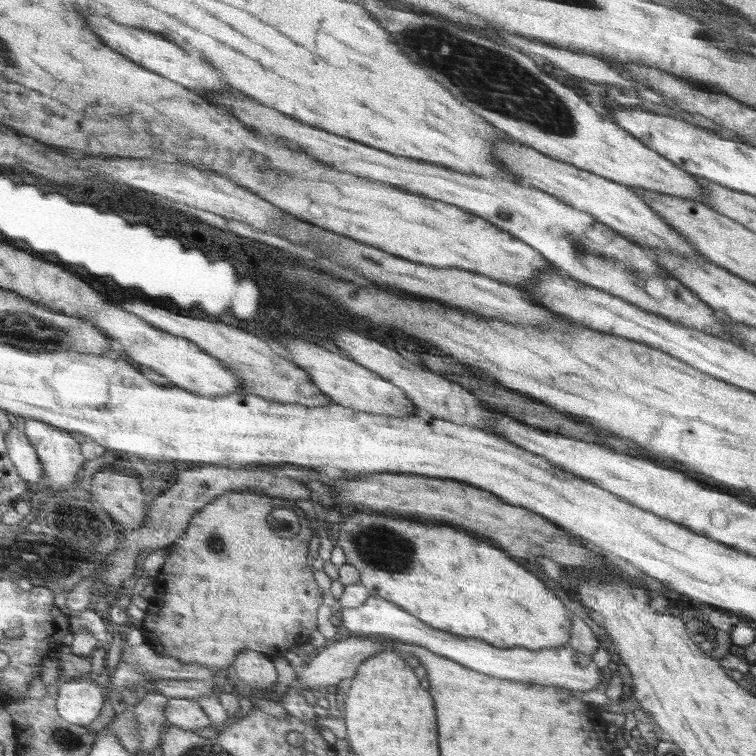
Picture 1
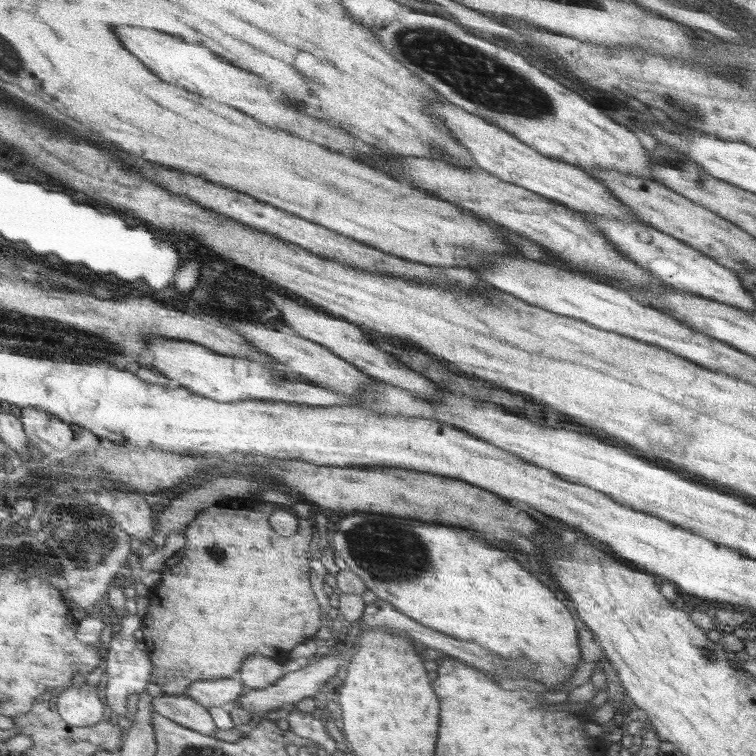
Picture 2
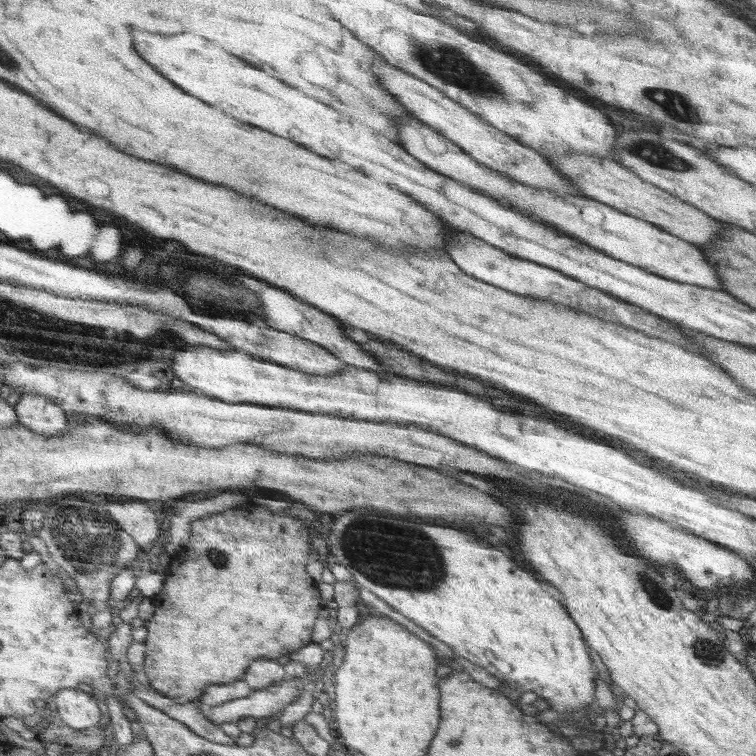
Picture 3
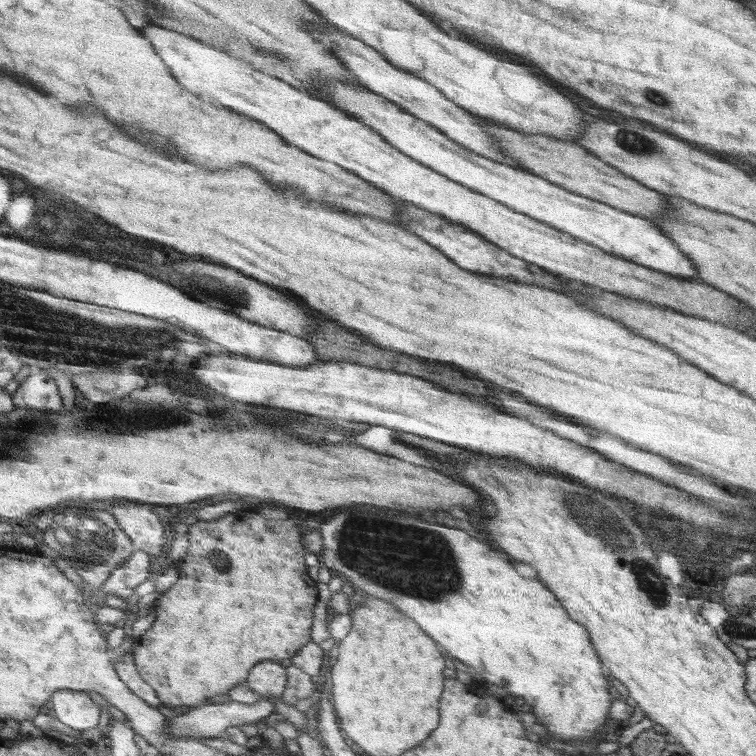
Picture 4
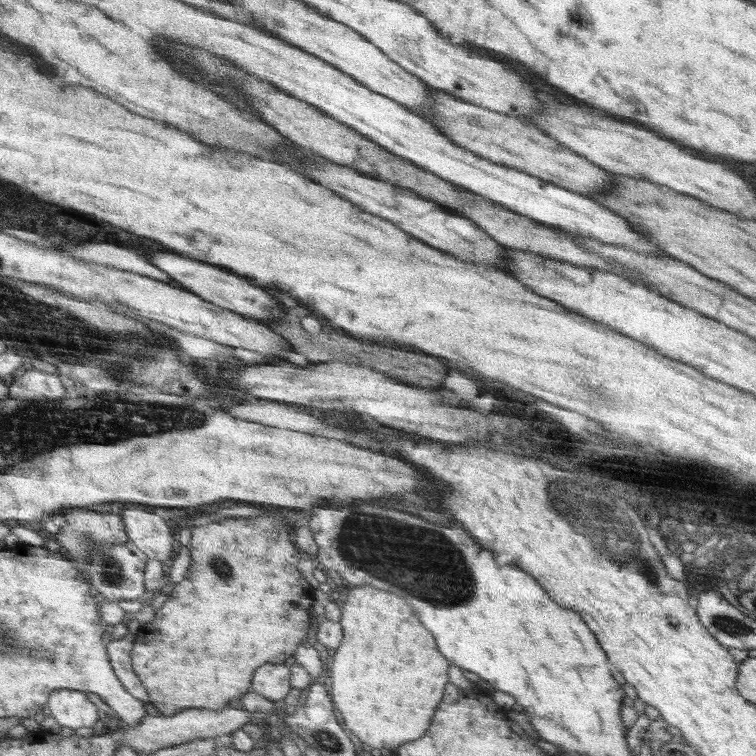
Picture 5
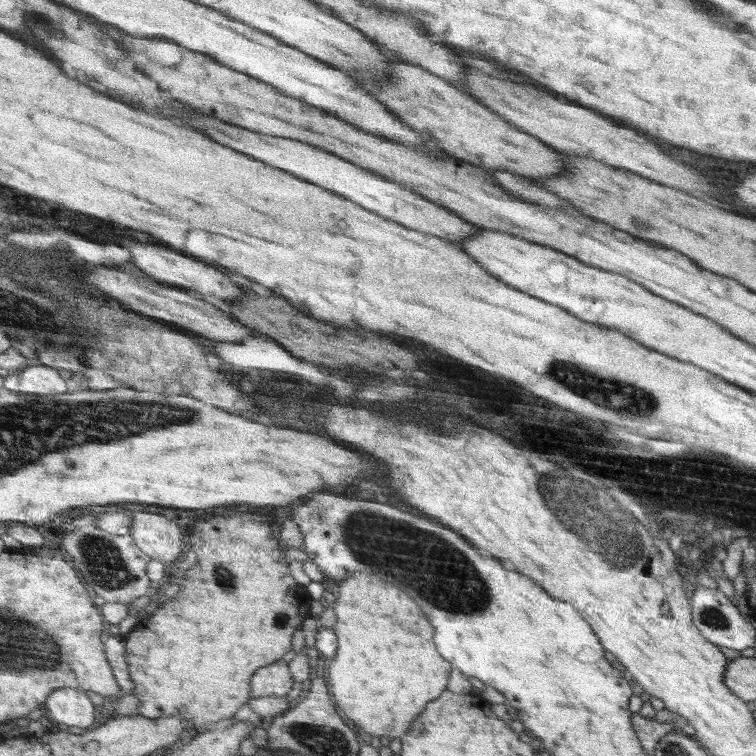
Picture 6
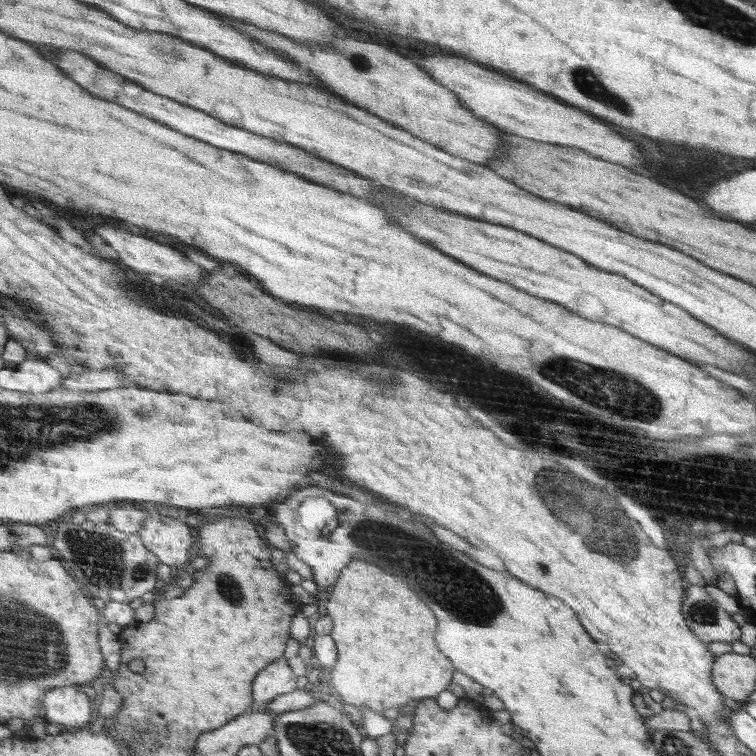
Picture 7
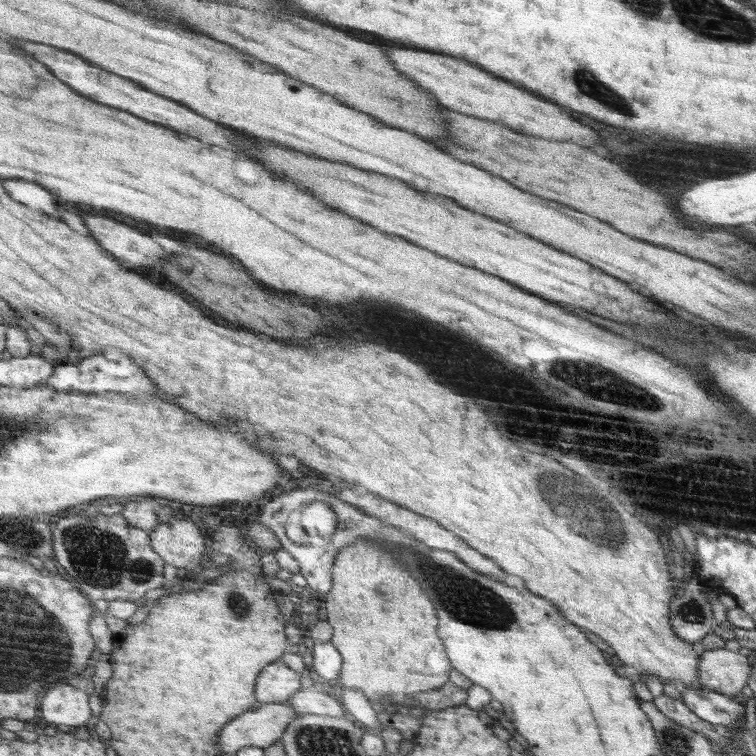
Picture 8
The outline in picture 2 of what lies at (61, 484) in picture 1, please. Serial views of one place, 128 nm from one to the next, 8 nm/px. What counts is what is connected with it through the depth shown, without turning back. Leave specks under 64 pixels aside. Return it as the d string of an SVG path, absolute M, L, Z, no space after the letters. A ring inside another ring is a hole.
M39 406L24 408L21 419L31 444L43 450L45 454L52 454L58 450L68 452L68 446L76 438L71 424Z

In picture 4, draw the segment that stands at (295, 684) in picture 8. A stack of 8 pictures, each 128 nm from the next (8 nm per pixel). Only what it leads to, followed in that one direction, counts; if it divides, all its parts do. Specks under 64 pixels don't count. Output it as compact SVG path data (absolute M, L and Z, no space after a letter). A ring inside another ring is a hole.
M263 661L252 668L246 686L262 697L278 698L287 690L286 672L277 661Z

